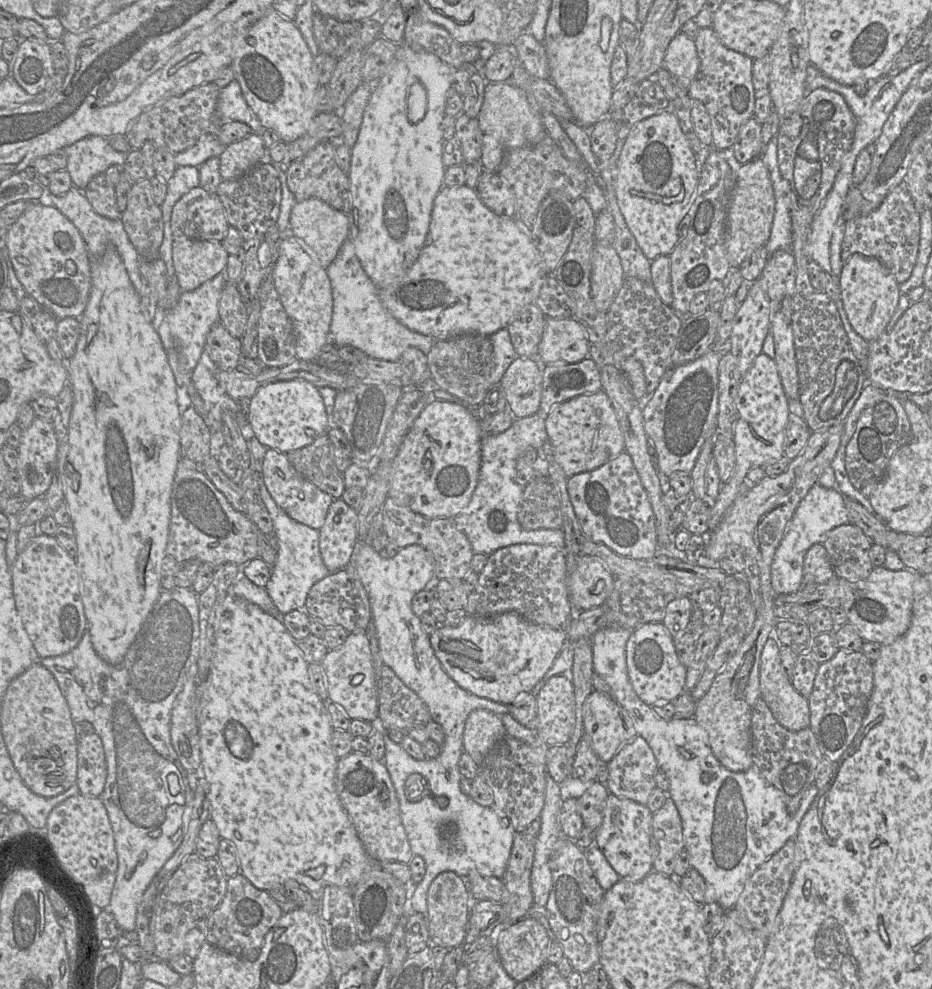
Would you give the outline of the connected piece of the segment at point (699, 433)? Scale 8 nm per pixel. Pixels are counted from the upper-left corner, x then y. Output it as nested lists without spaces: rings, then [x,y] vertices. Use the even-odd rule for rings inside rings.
[[[710,349],[691,362],[667,370],[642,410],[644,430],[655,444],[660,470],[668,477],[676,471],[690,473],[709,430],[718,431],[718,367],[722,353],[723,349]]]

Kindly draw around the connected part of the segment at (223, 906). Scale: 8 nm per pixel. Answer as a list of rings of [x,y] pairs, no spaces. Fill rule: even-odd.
[[[238,873],[228,878],[223,899],[208,918],[206,941],[219,949],[245,958],[251,950],[262,947],[265,935],[282,914],[282,908],[267,891],[256,888],[244,875]]]

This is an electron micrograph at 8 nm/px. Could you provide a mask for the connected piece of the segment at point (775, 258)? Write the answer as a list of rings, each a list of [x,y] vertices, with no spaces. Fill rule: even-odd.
[[[777,250],[769,256],[759,278],[766,280],[766,293],[773,304],[780,304],[785,297],[793,297],[796,289],[796,268],[791,251]]]

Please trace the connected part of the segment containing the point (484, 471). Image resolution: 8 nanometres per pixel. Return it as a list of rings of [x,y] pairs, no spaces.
[[[532,415],[514,419],[510,428],[498,434],[484,433],[481,439],[479,478],[469,504],[453,520],[468,538],[475,553],[490,555],[513,544],[538,544],[565,549],[563,529],[526,530],[518,522],[519,504],[524,487],[515,481],[516,462],[527,449],[537,450],[537,458],[546,458],[543,444],[548,440],[545,419]]]

